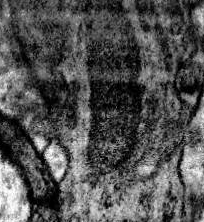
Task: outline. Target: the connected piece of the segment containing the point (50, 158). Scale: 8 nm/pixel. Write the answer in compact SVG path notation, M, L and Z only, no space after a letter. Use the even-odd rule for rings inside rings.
M52 139L50 145L46 147L46 151L42 153L42 159L44 159L44 165L50 173L50 177L58 183L62 181L62 177L66 175L66 169L68 169L68 157L66 157L66 149L62 149L62 145Z

